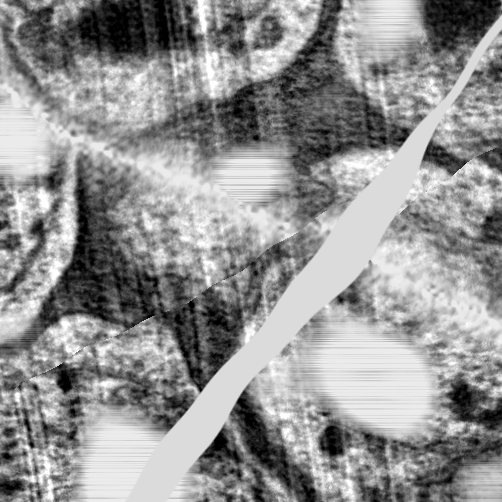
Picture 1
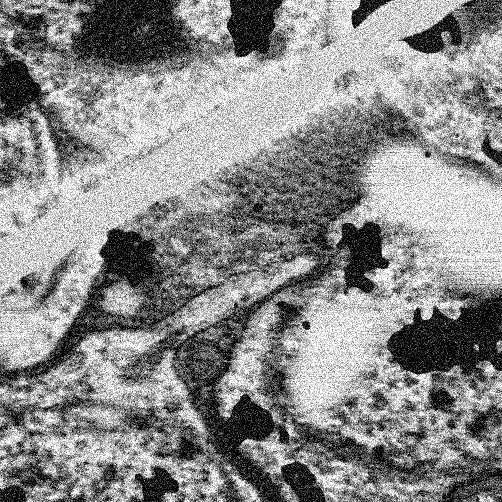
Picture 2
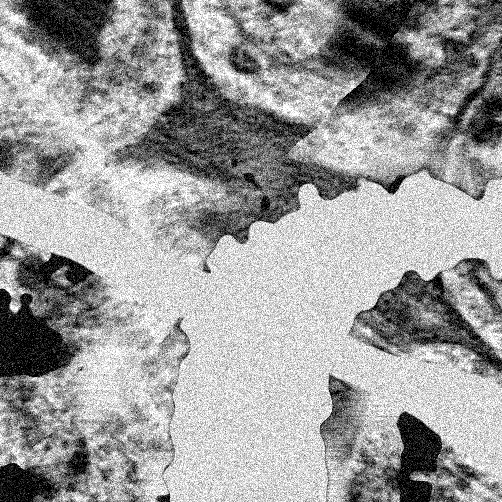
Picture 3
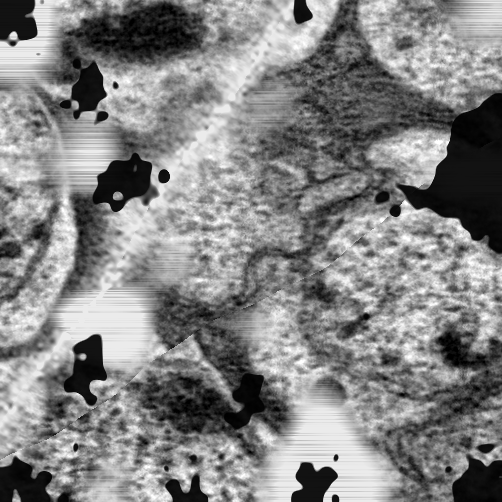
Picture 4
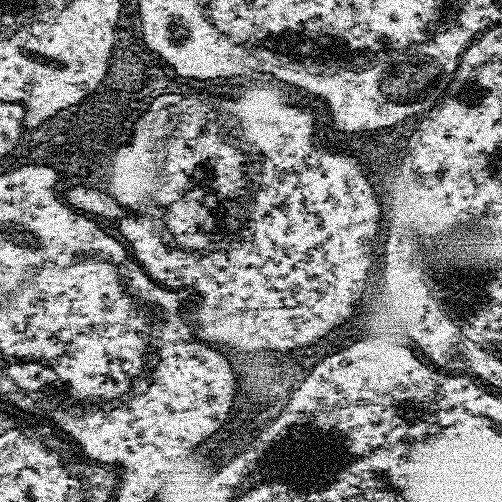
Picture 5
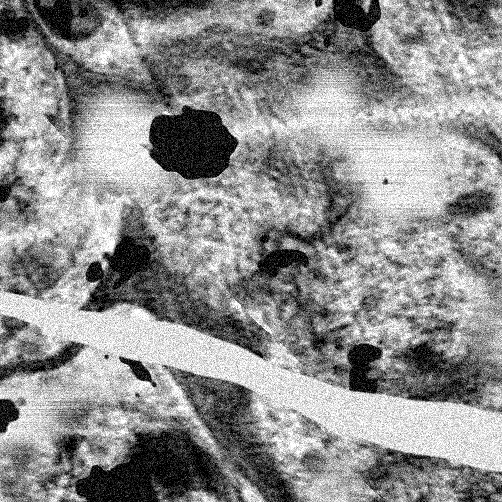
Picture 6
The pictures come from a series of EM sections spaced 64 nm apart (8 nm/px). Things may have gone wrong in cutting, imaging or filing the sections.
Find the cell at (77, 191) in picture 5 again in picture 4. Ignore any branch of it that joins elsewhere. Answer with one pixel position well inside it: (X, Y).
(317, 197)

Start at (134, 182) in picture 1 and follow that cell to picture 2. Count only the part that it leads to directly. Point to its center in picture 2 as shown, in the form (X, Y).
(179, 248)

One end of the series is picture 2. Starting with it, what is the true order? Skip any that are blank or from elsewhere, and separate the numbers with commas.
2, 3, 1, 4, 6, 5

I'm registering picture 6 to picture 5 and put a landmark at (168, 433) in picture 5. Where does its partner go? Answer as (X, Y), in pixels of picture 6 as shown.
(312, 457)

